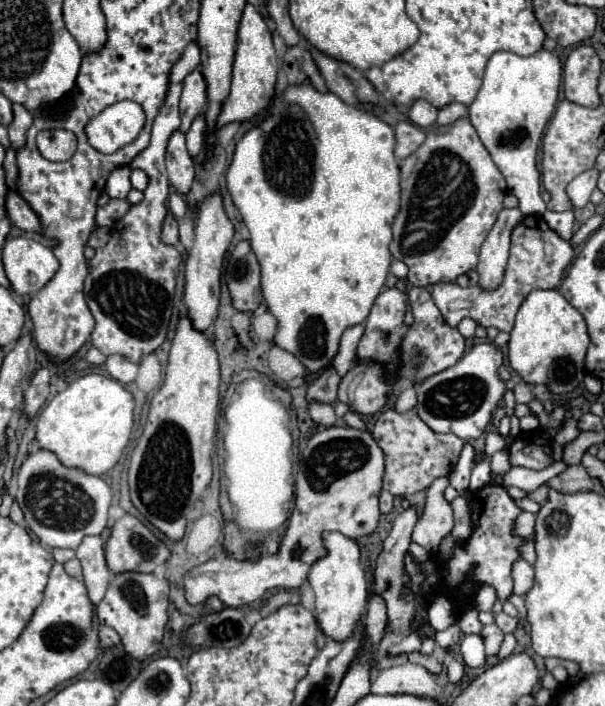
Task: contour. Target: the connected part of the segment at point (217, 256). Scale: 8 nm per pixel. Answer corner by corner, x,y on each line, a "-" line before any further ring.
215,192
205,198
195,224
195,244
185,262
185,308
193,328
205,332
217,320
219,296
221,296
221,270
223,258
233,240
233,224
229,222
221,196

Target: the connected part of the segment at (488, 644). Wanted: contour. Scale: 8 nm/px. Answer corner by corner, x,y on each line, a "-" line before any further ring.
489,624
489,626
483,626
481,630
481,638
485,642
485,650
487,650
487,656
495,656
499,652
499,646
503,642
503,632
501,628
497,628
497,624

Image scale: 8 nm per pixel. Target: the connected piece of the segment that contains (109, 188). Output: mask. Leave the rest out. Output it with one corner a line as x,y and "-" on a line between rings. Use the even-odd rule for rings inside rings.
129,166
113,170
109,180
107,180
107,186
105,186
107,196
109,198
125,198
129,194
129,190
131,190
129,176
131,176
131,168

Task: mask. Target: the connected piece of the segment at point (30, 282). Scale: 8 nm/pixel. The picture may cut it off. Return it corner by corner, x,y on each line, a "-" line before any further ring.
25,236
9,238
1,256
11,290
21,296
39,292
59,268
59,262
49,246

